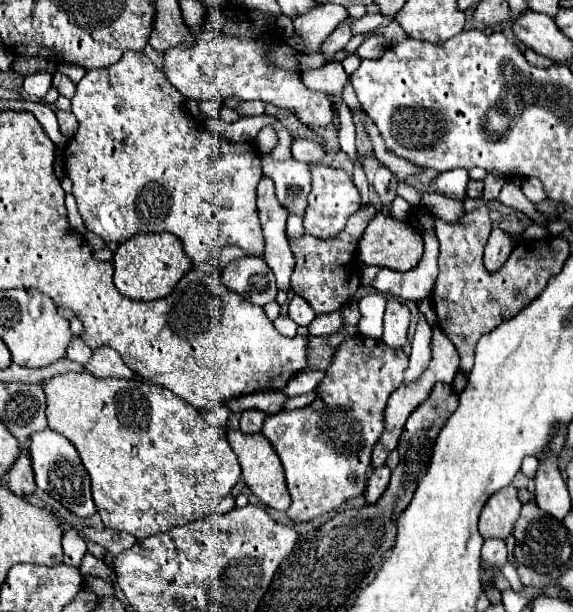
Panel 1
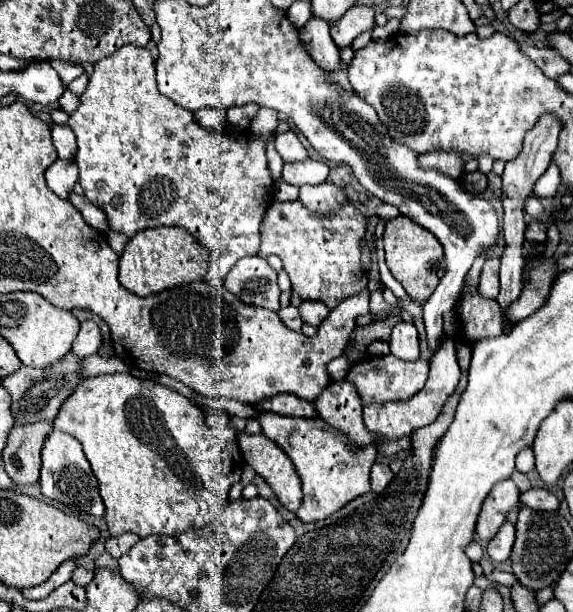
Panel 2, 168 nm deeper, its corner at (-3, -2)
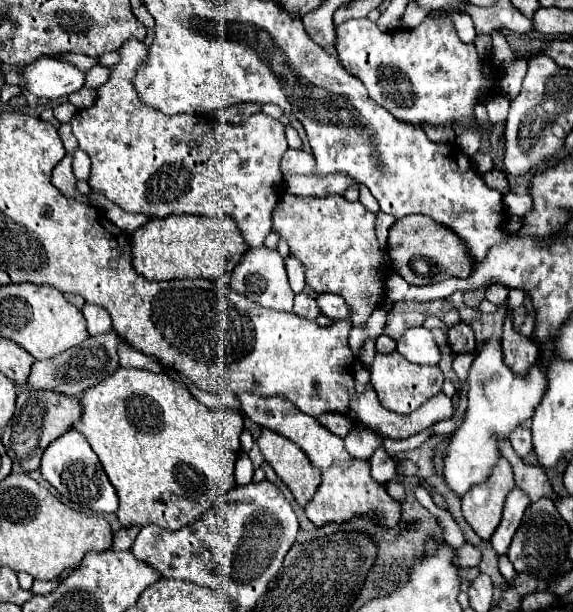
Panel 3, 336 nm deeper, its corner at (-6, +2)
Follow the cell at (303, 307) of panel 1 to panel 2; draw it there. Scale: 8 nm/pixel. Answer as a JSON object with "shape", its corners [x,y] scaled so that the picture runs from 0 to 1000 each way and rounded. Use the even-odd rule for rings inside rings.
{"shape":[[[529,492],[522,498],[522,508],[525,508],[529,525],[539,531],[560,531],[567,525],[567,518],[574,515],[574,502],[557,492]]]}

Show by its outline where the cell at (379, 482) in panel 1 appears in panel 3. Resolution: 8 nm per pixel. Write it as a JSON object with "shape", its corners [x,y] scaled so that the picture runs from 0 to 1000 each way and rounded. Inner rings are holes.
{"shape":[[[660,734],[649,747],[646,747],[646,760],[649,760],[649,779],[653,786],[660,789],[674,789],[681,786],[681,779],[691,779],[695,770],[691,770],[691,757],[688,750],[670,737],[670,734]]]}

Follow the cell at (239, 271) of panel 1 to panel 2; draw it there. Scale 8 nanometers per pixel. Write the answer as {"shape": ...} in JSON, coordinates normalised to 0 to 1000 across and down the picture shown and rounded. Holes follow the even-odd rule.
{"shape":[[[455,420],[417,423],[393,456],[396,472],[424,495],[487,508],[487,469],[483,443]]]}

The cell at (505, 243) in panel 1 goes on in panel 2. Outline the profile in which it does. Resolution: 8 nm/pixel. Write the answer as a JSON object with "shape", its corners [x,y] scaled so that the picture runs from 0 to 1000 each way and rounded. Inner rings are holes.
{"shape":[[[850,423],[839,443],[836,479],[846,489],[867,489],[871,482],[871,423]]]}

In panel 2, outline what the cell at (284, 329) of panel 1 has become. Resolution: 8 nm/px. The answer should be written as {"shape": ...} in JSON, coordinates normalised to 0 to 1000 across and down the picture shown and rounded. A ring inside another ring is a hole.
{"shape":[[[504,498],[504,502],[494,502],[487,508],[487,518],[494,521],[494,528],[504,534],[504,538],[515,538],[515,541],[525,541],[525,531],[529,531],[529,521],[522,515],[522,505],[515,498]]]}

